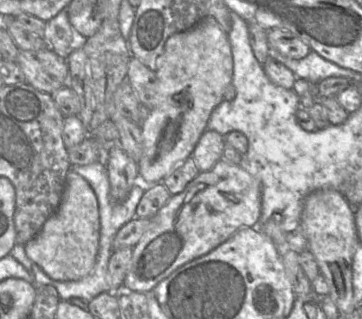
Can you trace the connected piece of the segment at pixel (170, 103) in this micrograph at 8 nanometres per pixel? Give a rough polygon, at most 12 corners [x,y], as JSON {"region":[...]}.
{"region":[[207,16],[167,39],[141,123],[140,182],[192,157],[232,84]]}

